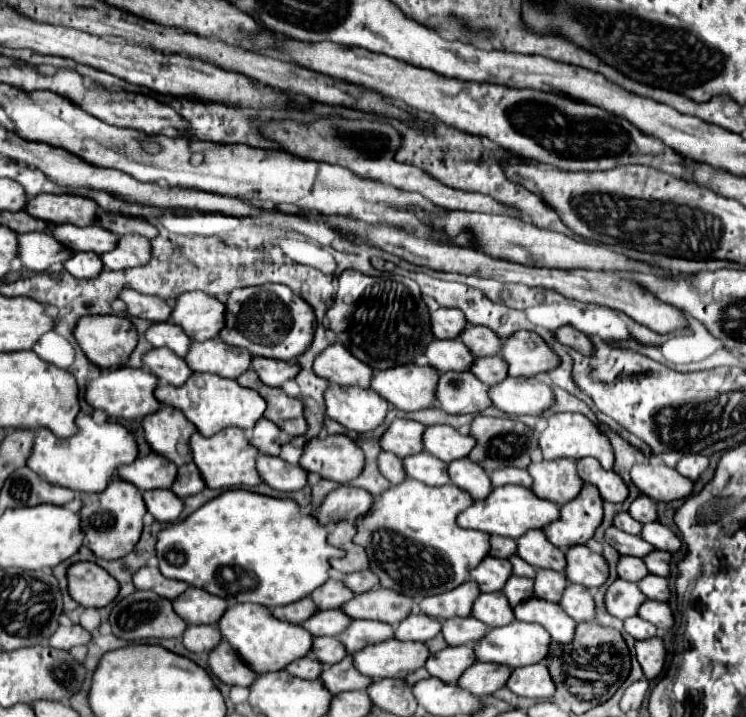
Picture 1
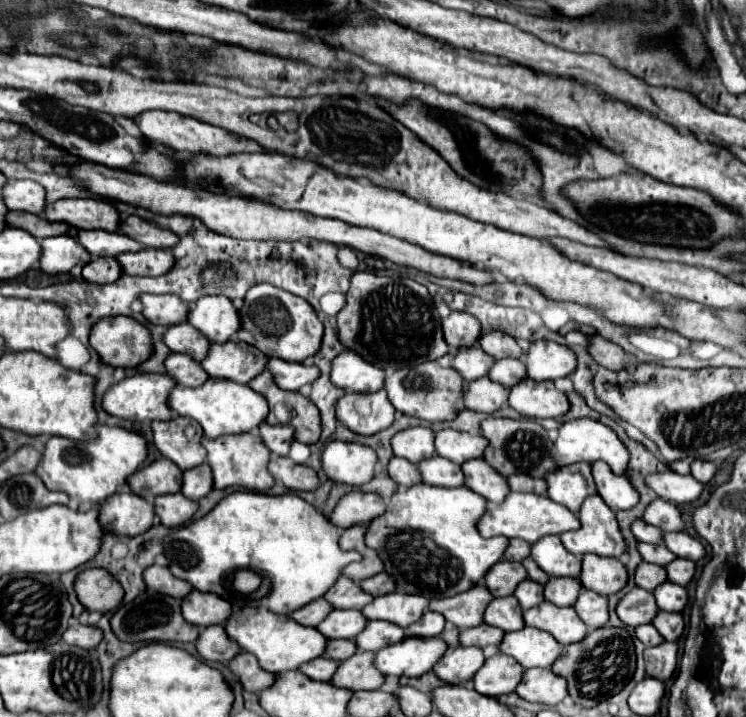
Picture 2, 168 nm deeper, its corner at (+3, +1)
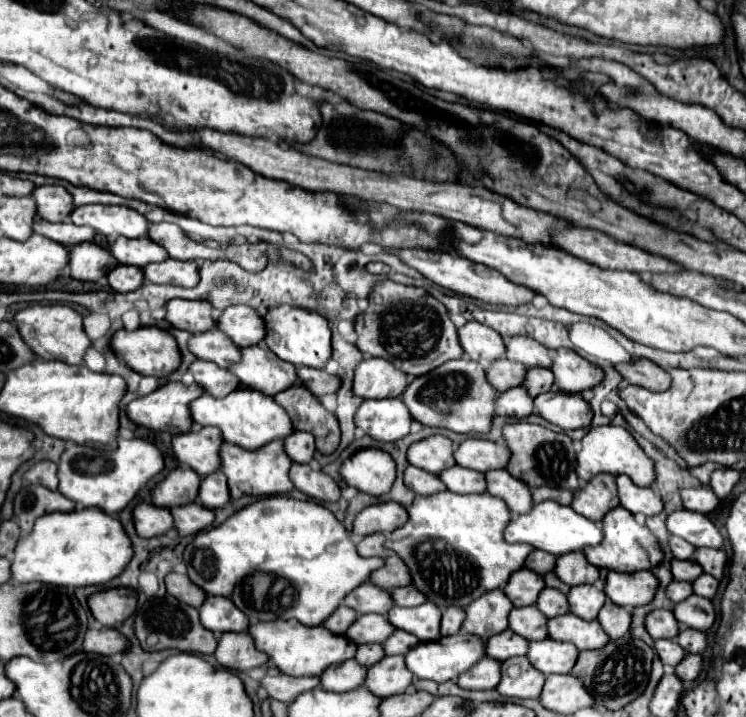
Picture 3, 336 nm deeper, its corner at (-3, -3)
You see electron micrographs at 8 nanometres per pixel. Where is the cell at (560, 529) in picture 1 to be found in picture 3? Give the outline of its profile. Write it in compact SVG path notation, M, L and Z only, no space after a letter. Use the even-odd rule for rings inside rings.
M621 506L609 510L603 520L603 540L599 546L587 546L583 548L585 558L603 568L603 570L619 570L619 572L635 572L635 570L651 570L653 566L657 566L663 558L661 548L657 548L657 540L655 536L649 532L647 526L637 524L637 520L633 518L633 514L629 510L623 510Z

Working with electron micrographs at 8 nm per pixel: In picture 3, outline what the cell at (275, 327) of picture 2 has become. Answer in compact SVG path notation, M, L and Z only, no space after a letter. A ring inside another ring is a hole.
M281 304L281 306L269 308L263 320L265 320L265 330L267 330L265 344L281 360L291 362L295 366L323 368L327 360L331 358L331 330L329 330L327 320L319 312L297 308L291 304Z

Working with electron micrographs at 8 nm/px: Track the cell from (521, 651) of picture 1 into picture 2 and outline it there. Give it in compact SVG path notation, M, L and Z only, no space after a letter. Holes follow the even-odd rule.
M531 626L505 634L499 650L513 656L523 668L551 668L563 654L563 646L549 632L541 632Z

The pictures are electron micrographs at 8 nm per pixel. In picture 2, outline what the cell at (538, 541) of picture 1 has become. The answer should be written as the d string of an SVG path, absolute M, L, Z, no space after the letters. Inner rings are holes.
M545 536L545 538L541 538L541 542L533 544L531 558L551 578L581 574L581 558L575 554L569 554L569 550L565 550L559 536Z

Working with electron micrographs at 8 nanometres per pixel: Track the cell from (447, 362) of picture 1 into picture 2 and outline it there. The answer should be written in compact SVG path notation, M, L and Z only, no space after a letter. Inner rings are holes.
M479 346L461 348L453 358L453 368L465 378L465 382L475 382L475 378L483 378L489 374L489 366L493 366L495 358L489 358Z

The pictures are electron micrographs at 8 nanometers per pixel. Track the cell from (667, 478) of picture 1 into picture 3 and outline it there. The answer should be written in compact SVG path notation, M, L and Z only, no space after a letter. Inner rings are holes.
M701 486L701 488L683 488L679 490L679 496L681 496L681 502L687 510L693 510L693 512L713 512L715 506L719 504L719 498L707 488L707 486Z

